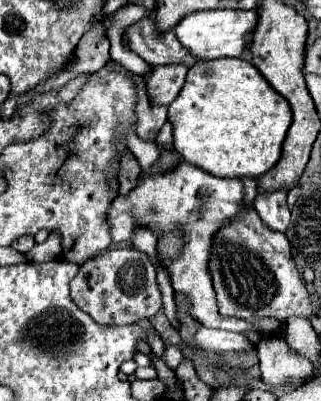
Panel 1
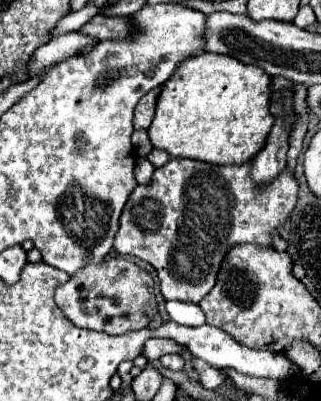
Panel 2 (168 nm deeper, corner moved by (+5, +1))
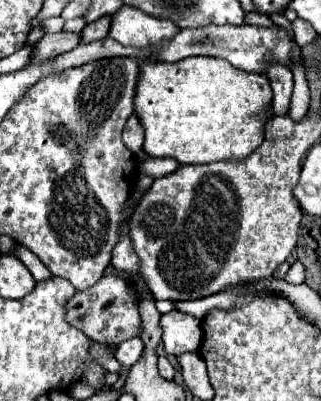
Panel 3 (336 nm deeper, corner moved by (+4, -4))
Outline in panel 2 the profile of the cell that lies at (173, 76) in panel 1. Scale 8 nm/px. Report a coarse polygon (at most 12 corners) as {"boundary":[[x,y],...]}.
{"boundary":[[160,89],[148,91],[134,109],[134,129],[148,129]]}

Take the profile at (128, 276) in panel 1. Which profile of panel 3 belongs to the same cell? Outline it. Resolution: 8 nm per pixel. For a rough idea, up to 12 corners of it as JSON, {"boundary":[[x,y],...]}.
{"boundary":[[121,274],[65,304],[71,326],[101,344],[141,332],[139,296]]}

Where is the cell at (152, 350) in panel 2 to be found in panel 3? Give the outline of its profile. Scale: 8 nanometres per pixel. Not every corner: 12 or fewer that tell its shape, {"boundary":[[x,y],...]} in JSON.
{"boundary":[[131,338],[119,344],[115,358],[131,368],[143,354],[143,340]]}

